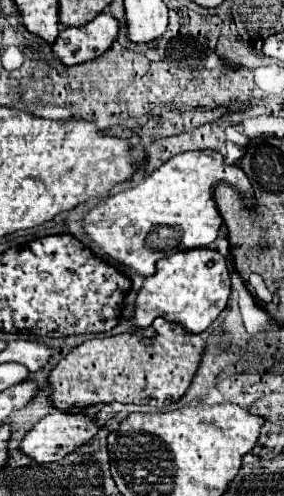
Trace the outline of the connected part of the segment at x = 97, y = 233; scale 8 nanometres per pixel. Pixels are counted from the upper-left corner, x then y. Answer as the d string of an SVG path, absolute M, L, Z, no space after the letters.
M188 151L174 155L140 185L102 199L84 219L84 229L106 255L148 277L156 273L156 263L178 251L208 247L216 241L222 217L214 201L218 183L232 185L244 197L248 209L254 207L252 185L238 165L226 165L218 151Z

